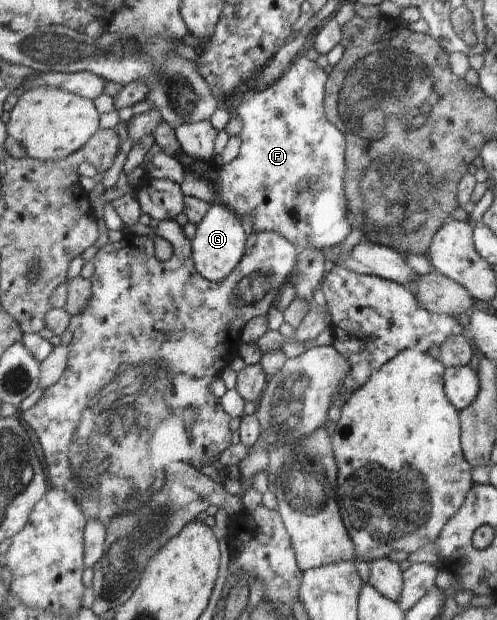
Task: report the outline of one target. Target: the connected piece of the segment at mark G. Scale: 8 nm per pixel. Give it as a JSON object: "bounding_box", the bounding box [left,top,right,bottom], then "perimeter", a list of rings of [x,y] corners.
{"bounding_box":[192,202,248,282],"perimeter":[[[213,202],[206,210],[205,218],[202,218],[197,226],[192,246],[197,268],[208,281],[221,282],[239,266],[240,260],[245,256],[247,246],[248,238],[245,233],[238,214],[221,202]]]}

